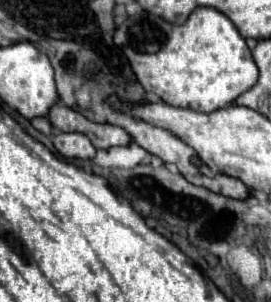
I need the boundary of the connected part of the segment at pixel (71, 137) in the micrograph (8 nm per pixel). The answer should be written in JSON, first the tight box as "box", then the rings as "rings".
{"box":[52,133,96,159],"rings":[[[56,133],[52,139],[56,151],[64,157],[78,157],[78,159],[94,159],[96,149],[90,139],[82,133]]]}

